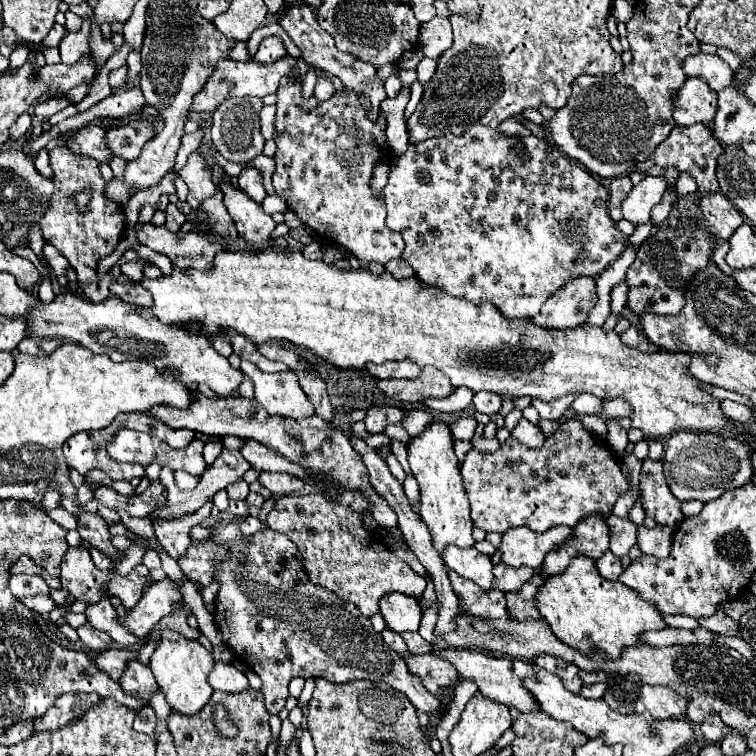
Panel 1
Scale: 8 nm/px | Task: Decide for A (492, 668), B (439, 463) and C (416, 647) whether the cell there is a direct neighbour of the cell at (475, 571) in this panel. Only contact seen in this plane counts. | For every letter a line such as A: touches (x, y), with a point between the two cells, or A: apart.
A: apart
B: touches (456, 546)
C: apart

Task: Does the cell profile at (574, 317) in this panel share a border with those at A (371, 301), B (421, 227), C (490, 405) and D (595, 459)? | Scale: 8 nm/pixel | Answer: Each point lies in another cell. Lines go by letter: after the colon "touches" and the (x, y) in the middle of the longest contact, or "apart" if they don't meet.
A: touches (555, 328)
B: touches (560, 287)
C: apart
D: apart

